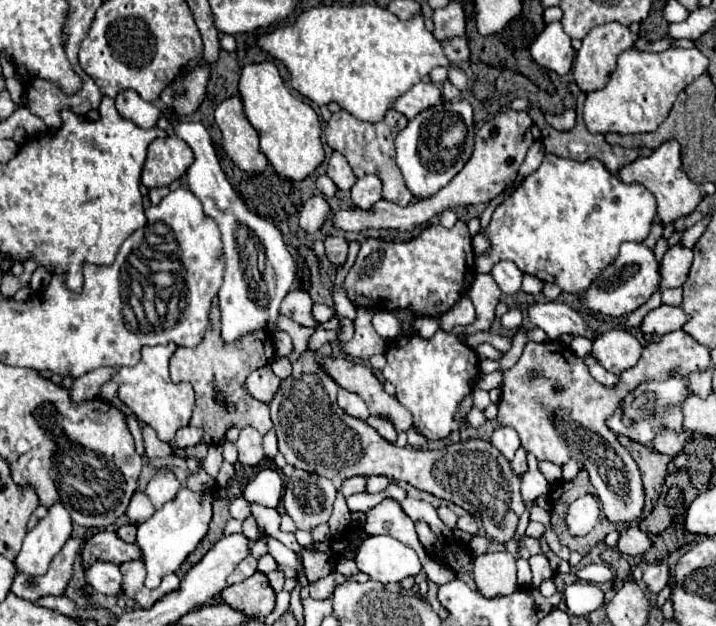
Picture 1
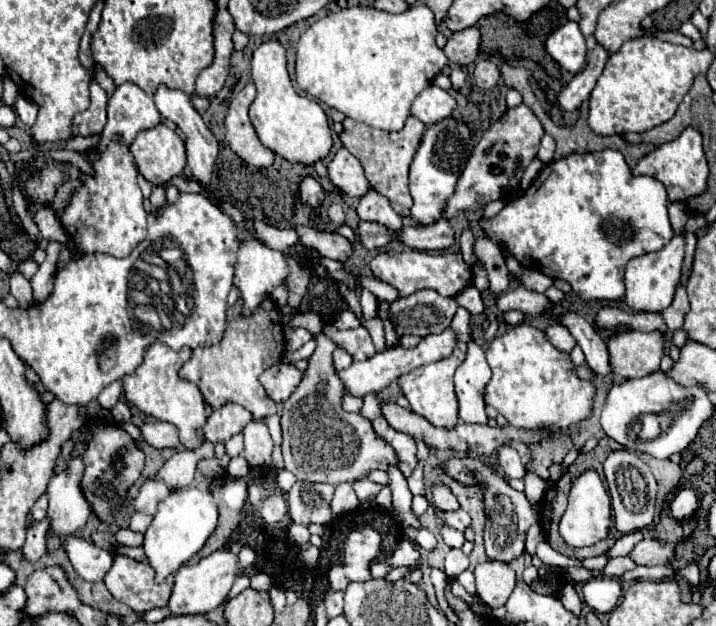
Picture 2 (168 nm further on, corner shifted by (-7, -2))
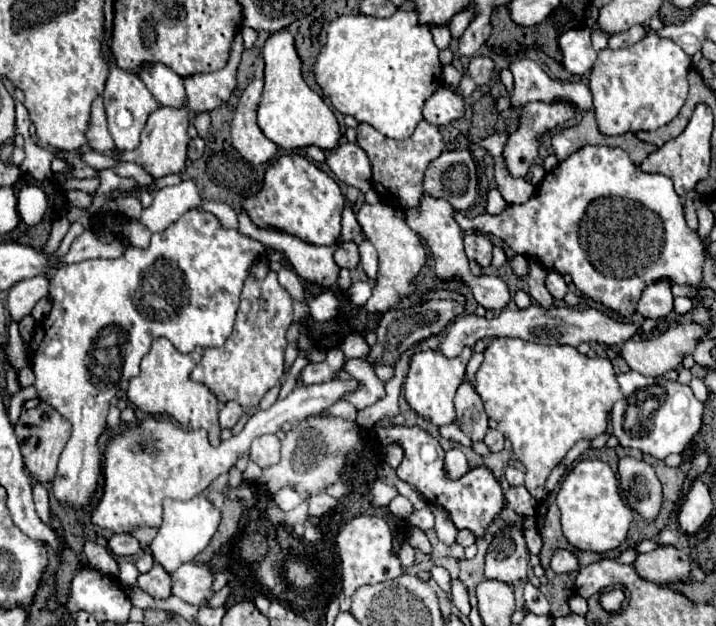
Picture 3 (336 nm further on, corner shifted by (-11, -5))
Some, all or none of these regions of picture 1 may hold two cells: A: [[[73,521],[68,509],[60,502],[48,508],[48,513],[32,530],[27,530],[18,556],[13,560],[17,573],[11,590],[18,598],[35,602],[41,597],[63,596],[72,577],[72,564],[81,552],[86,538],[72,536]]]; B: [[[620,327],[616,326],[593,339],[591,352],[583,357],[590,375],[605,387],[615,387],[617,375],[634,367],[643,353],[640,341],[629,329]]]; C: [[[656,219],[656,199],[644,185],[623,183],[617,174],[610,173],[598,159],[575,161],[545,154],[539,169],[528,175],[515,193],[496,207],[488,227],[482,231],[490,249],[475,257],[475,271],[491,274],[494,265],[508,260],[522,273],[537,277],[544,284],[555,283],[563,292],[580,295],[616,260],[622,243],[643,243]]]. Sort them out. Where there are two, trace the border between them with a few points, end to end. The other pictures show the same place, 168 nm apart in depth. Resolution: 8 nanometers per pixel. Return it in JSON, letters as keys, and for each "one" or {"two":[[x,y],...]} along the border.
{"A":{"two":[[73,536],[51,559],[43,574],[19,573]]},"B":{"two":[[591,352],[591,355],[602,366],[616,375]]},"C":"one"}

